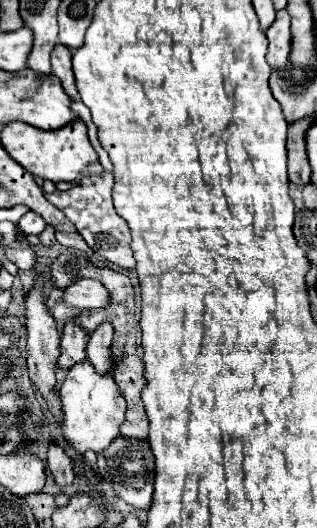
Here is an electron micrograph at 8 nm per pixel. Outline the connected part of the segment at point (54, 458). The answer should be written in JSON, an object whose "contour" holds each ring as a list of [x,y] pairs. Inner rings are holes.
{"contour":[[[51,442],[49,450],[47,450],[47,468],[53,474],[55,482],[65,486],[71,484],[75,478],[75,470],[73,470],[73,460],[71,456],[63,450],[63,446],[59,442]]]}

